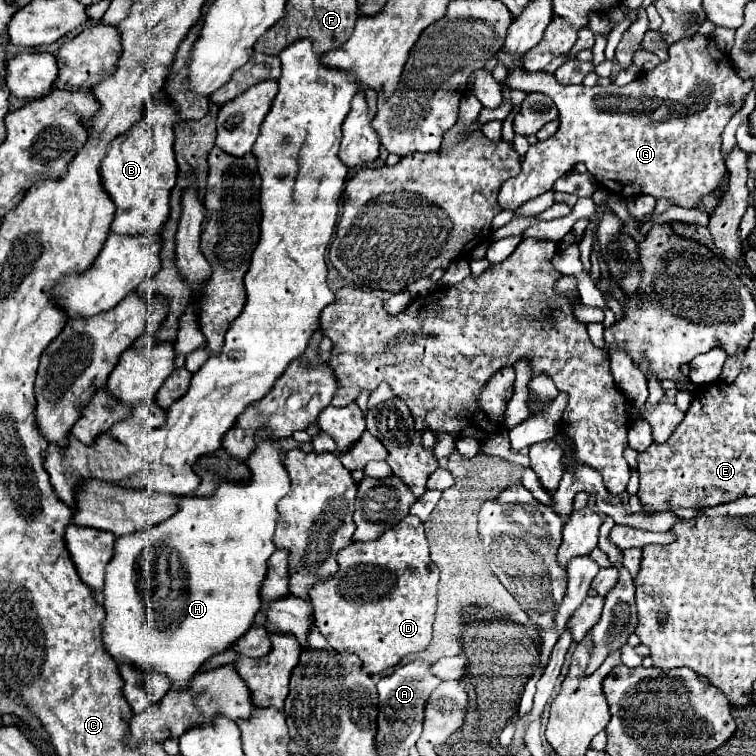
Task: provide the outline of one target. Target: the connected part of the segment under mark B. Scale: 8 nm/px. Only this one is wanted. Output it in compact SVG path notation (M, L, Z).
M159 92L147 104L143 118L129 132L111 140L107 156L101 162L101 184L117 208L111 224L111 232L115 234L159 236L159 228L169 216L169 192L177 178L177 162L173 158L173 126L177 116L173 116L173 108L161 96L165 92Z

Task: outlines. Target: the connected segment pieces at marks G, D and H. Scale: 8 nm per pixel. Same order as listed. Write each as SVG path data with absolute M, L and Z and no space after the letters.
M697 34L689 40L679 40L669 46L669 58L659 66L643 72L627 86L561 86L549 72L527 72L523 66L515 66L507 72L505 82L523 92L541 92L553 98L559 108L559 130L543 140L533 144L525 158L523 170L517 178L507 180L499 192L499 204L505 210L517 210L531 198L547 192L555 180L573 170L575 164L583 162L587 170L595 176L597 182L603 182L603 188L629 198L633 194L651 194L655 198L671 198L677 206L693 208L701 202L703 196L713 192L724 177L727 168L723 168L721 158L721 132L735 112L741 110L747 94L753 88L753 80L743 80L733 70L729 56L723 52L717 42L709 36Z
M405 516L399 524L373 542L349 544L337 554L337 562L339 570L333 580L319 582L309 592L315 608L315 624L333 650L339 654L357 654L363 662L363 672L379 674L395 666L403 656L421 652L429 646L433 614L437 606L439 568L429 558L423 522L417 516Z
M267 428L257 434L257 448L245 460L251 478L245 484L219 484L213 496L181 496L179 510L165 522L115 540L113 560L105 570L103 642L115 662L137 664L169 676L171 684L189 686L197 668L213 654L239 640L261 608L259 588L267 560L275 552L273 534L279 520L277 502L291 492L291 480L281 460L279 438Z

